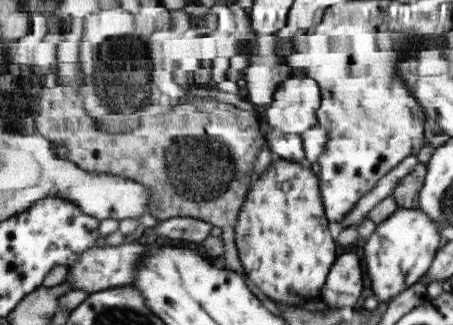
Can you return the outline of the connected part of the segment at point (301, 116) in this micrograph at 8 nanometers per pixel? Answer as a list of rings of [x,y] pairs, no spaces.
[[[292,68],[290,78],[280,84],[280,88],[274,96],[274,102],[269,104],[269,107],[265,110],[268,130],[300,135],[302,132],[308,131],[308,128],[317,125],[318,116],[316,116],[316,112],[319,110],[322,100],[320,94],[318,94],[318,85],[314,84],[314,81],[304,73],[303,69]]]

